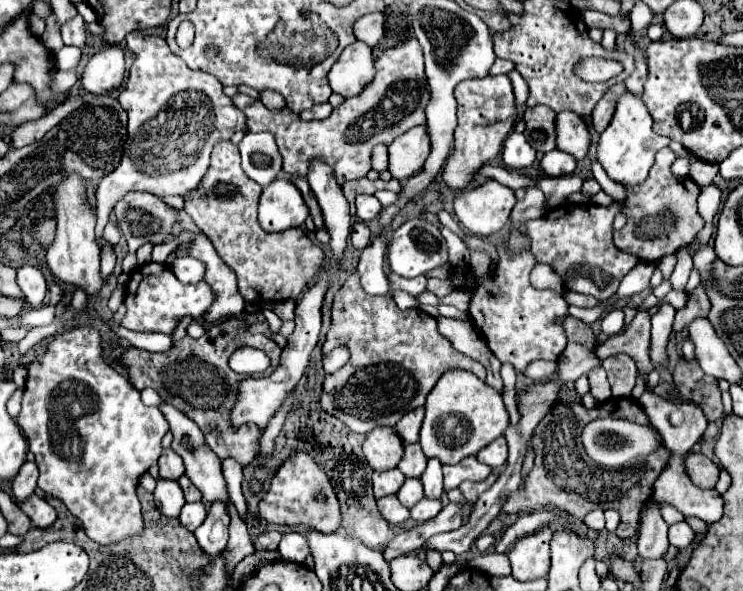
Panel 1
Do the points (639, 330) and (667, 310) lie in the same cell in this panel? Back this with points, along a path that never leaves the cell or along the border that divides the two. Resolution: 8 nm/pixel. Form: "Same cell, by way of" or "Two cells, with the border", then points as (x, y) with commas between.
Two cells, with the border (652, 317), (652, 327), (650, 332), (650, 356), (654, 368)

